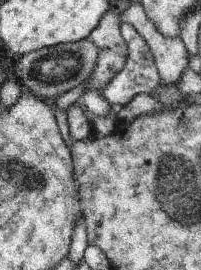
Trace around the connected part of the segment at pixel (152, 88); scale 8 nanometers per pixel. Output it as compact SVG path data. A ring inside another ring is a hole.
M121 23L121 35L127 42L127 49L129 50L127 61L125 67L111 80L104 90L104 97L112 106L114 104L114 108L116 108L116 104L118 104L118 108L123 107L134 96L144 94L144 92L154 97L163 84L149 44L140 36L140 33L130 23Z

